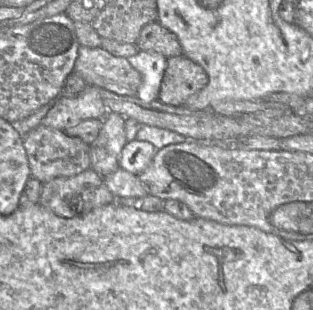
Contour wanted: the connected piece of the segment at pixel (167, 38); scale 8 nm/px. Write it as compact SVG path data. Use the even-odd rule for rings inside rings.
M157 21L148 23L141 29L135 45L141 51L159 53L166 58L183 54L176 35Z

